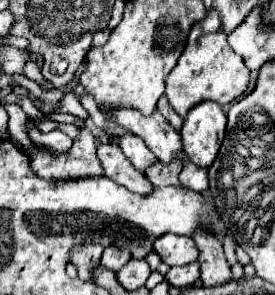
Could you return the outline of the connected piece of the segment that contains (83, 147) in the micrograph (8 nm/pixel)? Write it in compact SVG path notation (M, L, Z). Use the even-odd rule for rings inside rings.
M79 127L81 135L73 143L69 153L47 155L41 147L35 147L31 153L31 169L41 179L63 181L63 179L83 179L83 177L101 177L103 167L97 159L97 145L87 127Z

